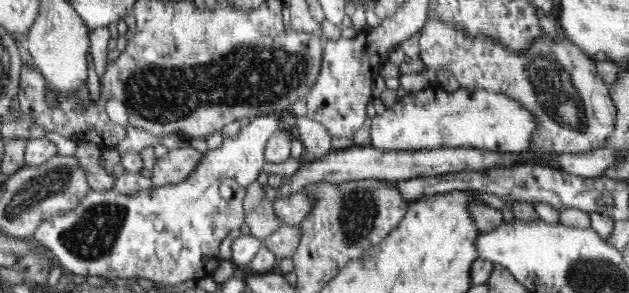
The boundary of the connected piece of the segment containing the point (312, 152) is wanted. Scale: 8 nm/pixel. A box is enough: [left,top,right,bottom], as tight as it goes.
[295,116,335,166]

